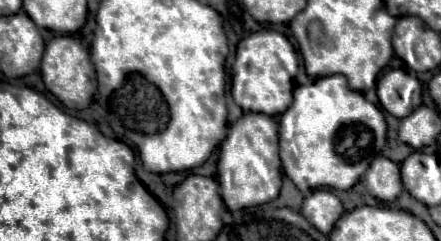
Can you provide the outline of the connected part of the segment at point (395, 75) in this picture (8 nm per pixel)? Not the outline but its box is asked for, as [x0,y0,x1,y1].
[377,69,422,119]

